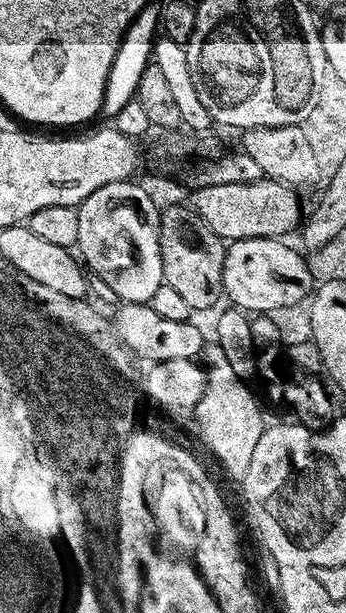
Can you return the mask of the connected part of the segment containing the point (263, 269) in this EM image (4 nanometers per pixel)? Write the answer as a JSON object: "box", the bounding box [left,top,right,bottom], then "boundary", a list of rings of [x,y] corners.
{"box":[223,236,314,315],"boundary":[[[275,236],[233,240],[224,254],[223,296],[229,297],[235,308],[252,315],[266,315],[272,308],[305,300],[313,292],[314,282],[307,260],[300,258],[301,250],[297,249],[291,249],[284,239]]]}

